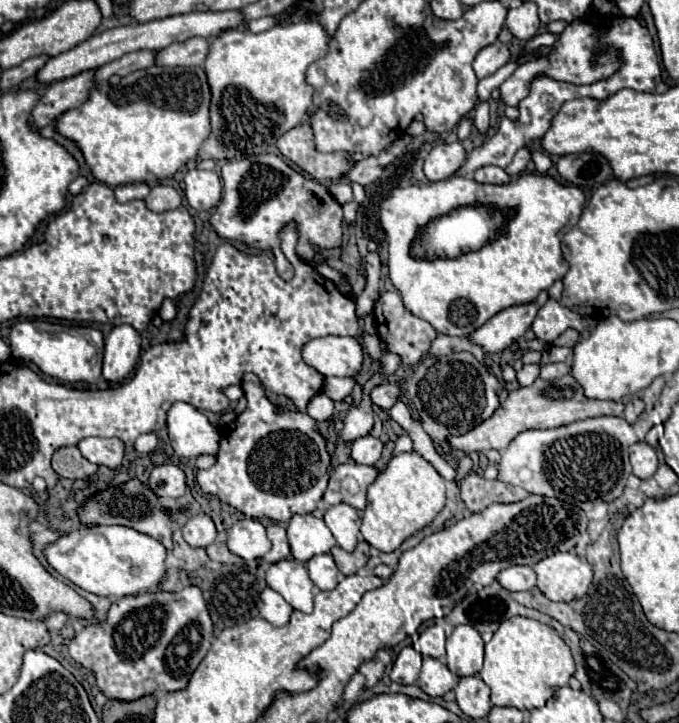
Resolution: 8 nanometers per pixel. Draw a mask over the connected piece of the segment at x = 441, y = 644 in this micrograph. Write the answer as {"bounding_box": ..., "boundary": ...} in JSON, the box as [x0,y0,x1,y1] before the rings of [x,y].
{"bounding_box":[413,623,445,659],"boundary":[[[439,623],[429,625],[421,635],[419,635],[413,648],[421,653],[423,657],[435,657],[443,659],[445,657],[445,633]]]}

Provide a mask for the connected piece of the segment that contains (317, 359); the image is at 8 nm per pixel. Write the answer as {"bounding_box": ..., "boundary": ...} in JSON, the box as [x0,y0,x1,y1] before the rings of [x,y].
{"bounding_box":[303,335,363,377],"boundary":[[[327,335],[311,339],[303,345],[303,361],[329,377],[353,377],[363,365],[363,347],[353,337]]]}

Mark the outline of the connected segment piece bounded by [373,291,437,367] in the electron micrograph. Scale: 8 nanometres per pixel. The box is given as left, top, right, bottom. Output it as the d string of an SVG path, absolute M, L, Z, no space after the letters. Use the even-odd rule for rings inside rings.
M385 291L385 293L381 293L381 297L375 303L373 315L375 315L379 339L387 345L387 349L391 353L397 353L401 357L401 365L403 367L417 365L423 359L423 355L429 353L429 345L437 337L437 331L427 321L423 321L423 319L411 315L409 311L405 311L405 307L403 307L401 297L399 297L397 291Z

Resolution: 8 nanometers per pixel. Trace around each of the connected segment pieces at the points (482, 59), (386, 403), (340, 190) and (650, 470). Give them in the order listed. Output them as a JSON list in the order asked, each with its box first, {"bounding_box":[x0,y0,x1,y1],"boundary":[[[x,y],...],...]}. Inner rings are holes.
[{"bounding_box":[473,41,511,79],"boundary":[[[495,41],[493,45],[481,49],[473,61],[473,69],[475,75],[479,79],[485,79],[489,75],[493,75],[497,69],[501,69],[505,63],[509,63],[511,53],[507,49],[507,45],[503,45],[501,41]]]},{"bounding_box":[371,383,401,409],"boundary":[[[383,383],[371,391],[371,401],[373,401],[373,405],[377,405],[381,409],[391,409],[391,405],[399,399],[399,395],[401,395],[401,391],[395,383]]]},{"bounding_box":[327,181,353,203],"boundary":[[[335,181],[335,183],[329,183],[327,185],[327,191],[341,203],[347,203],[353,199],[353,193],[351,193],[351,185],[345,183],[345,181]]]},{"bounding_box":[629,441,657,479],"boundary":[[[645,441],[635,443],[629,447],[631,453],[631,465],[633,465],[633,475],[639,479],[649,479],[657,471],[657,453],[653,447],[649,447]]]}]

